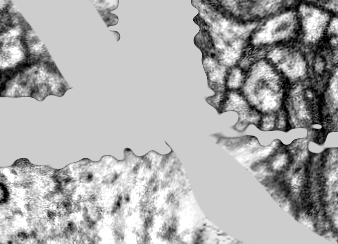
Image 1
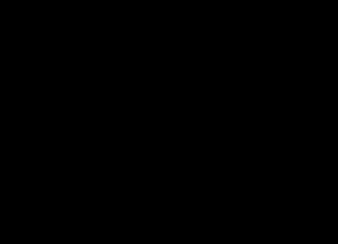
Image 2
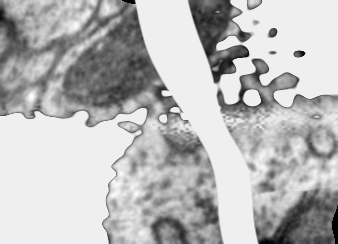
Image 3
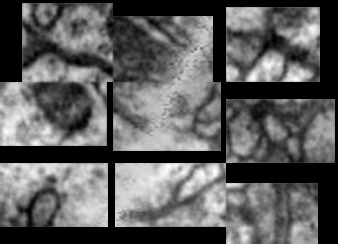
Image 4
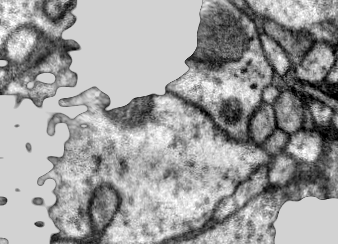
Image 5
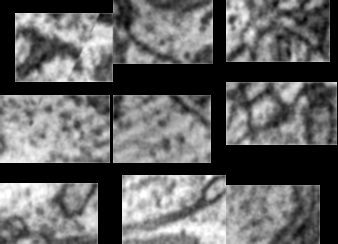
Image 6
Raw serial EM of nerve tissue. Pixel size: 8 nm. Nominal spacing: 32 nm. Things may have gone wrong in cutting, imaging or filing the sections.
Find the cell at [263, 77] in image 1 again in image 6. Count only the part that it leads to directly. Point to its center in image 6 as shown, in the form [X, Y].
[266, 56]

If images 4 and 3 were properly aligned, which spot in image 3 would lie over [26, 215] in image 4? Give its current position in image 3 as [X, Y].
[191, 240]

